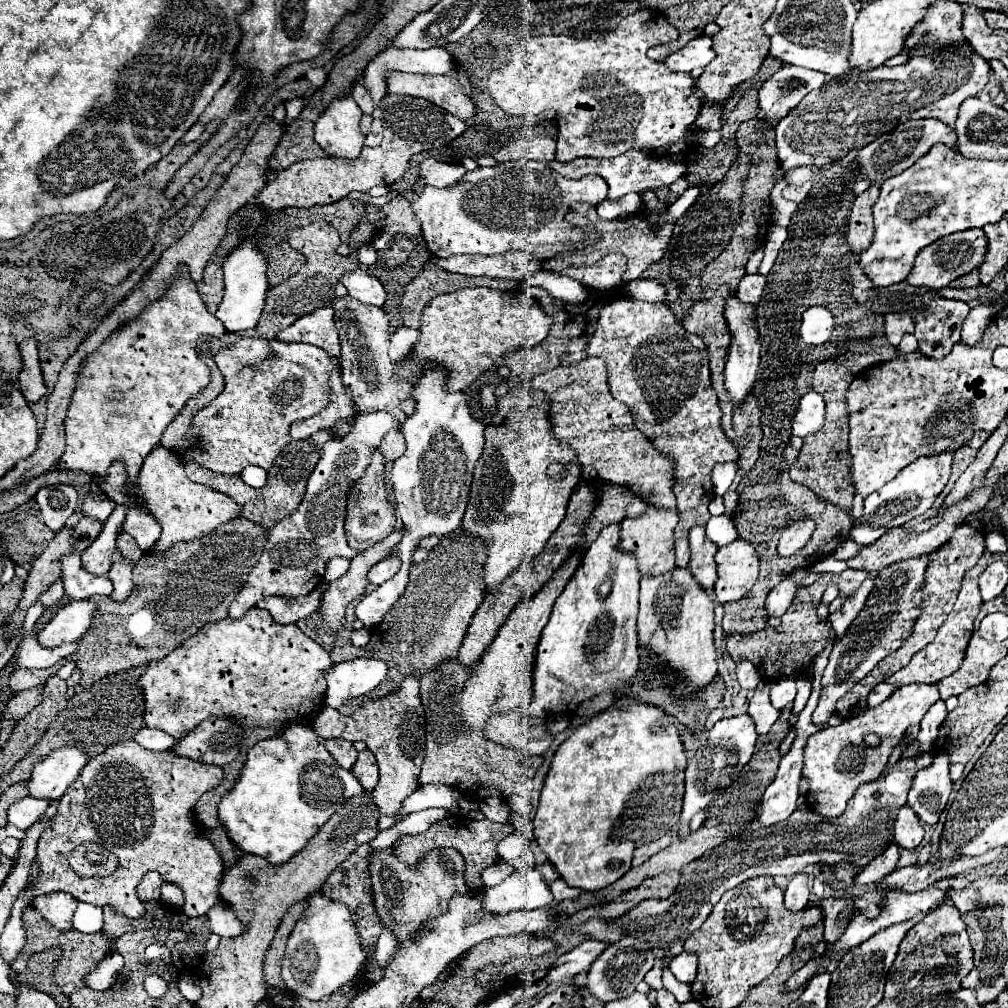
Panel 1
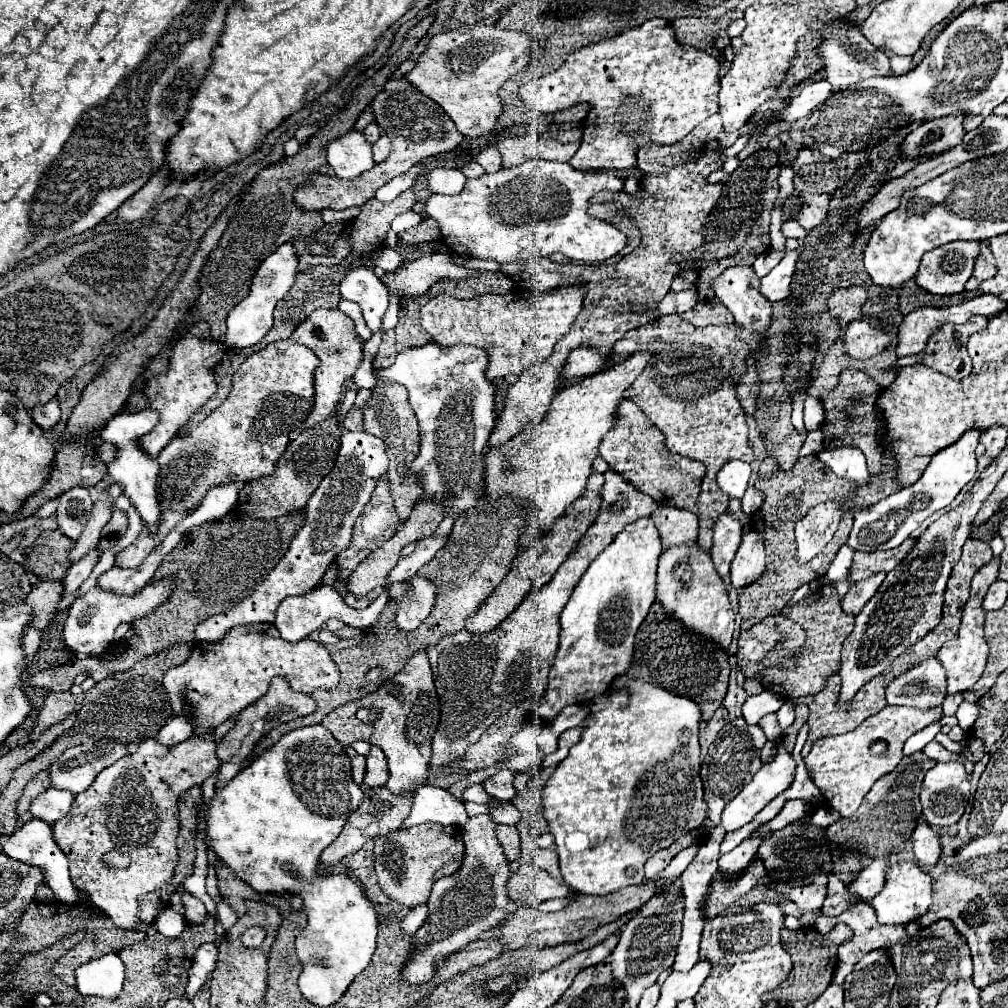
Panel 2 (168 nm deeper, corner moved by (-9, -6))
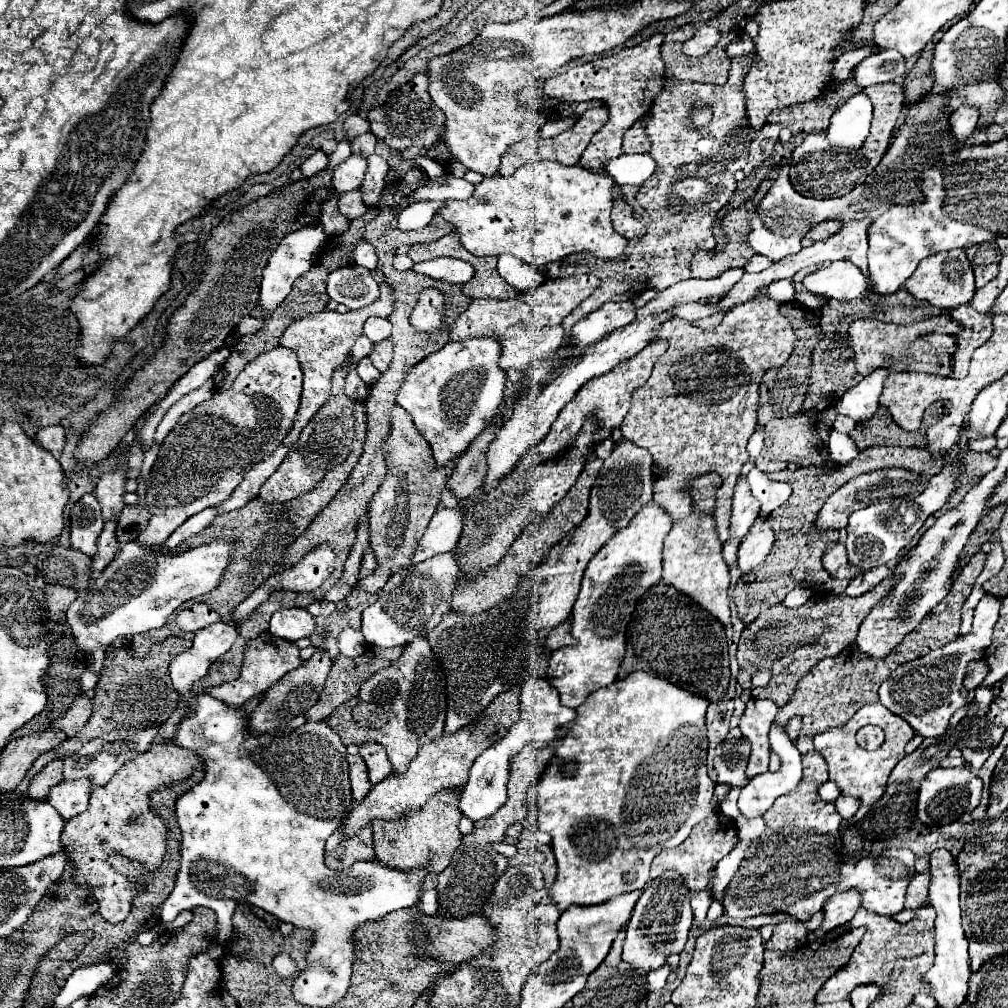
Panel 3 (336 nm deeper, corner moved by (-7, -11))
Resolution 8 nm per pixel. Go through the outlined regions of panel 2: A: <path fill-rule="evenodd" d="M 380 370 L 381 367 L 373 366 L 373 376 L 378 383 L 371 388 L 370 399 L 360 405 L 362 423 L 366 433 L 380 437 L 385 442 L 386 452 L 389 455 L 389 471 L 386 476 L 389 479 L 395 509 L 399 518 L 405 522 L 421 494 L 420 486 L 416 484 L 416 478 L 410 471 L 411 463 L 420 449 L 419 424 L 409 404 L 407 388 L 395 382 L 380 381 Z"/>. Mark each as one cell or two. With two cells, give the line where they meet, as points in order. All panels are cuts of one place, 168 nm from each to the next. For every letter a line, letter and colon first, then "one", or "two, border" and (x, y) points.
A: one

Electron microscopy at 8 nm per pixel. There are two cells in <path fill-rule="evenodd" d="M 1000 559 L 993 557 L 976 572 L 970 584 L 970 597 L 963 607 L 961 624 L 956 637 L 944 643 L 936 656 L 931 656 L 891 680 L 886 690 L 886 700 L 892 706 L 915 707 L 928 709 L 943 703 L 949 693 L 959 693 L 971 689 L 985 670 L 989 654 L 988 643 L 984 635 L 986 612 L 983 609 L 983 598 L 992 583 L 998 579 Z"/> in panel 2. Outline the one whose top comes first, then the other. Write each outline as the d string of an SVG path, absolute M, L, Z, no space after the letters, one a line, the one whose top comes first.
M993 557L991 561L982 565L976 572L970 584L970 597L963 607L961 624L956 637L944 643L939 652L936 653L940 665L946 676L946 693L959 693L971 689L985 670L987 656L989 654L988 643L984 635L984 621L986 612L983 609L983 598L992 583L998 579L1000 559Z
M931 656L891 680L886 700L892 706L928 709L943 703L946 695L946 676L937 656Z

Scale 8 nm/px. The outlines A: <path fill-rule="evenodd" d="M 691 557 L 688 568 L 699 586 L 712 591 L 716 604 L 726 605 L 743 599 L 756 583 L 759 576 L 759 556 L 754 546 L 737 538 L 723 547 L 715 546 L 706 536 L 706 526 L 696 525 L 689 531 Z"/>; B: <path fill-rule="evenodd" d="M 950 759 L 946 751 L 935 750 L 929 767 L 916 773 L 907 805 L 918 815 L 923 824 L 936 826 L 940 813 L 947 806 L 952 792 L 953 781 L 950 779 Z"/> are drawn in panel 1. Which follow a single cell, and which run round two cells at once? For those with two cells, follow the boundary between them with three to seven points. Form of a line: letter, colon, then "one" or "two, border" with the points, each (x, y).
A: two, border (719, 547), (714, 556), (716, 580), (712, 585), (712, 590)
B: one

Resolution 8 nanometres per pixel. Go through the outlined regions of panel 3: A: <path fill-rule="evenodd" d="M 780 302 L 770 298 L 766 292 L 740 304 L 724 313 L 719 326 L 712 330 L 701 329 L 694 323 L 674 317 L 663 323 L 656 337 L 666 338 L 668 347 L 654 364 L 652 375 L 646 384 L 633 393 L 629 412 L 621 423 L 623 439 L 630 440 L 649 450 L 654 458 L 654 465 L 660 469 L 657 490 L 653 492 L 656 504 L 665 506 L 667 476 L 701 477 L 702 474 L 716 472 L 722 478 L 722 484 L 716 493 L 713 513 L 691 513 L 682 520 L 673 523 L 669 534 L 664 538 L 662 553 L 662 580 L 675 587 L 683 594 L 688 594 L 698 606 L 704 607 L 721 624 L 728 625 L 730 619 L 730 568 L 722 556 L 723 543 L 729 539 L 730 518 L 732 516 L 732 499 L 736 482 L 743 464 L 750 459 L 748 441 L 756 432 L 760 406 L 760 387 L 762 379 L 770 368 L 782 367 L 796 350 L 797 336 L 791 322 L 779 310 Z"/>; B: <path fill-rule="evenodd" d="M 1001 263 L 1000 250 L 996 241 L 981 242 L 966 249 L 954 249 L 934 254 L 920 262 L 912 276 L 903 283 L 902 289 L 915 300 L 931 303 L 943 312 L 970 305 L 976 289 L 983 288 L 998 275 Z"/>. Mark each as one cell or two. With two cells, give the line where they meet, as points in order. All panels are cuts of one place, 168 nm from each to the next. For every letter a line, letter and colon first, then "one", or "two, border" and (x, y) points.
A: two, border (712, 513), (716, 532), (722, 543)
B: two, border (965, 249), (964, 252), (970, 263), (976, 288)

